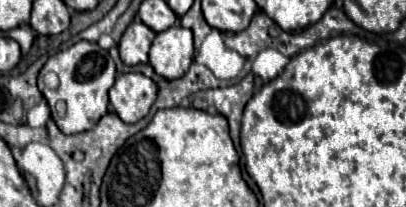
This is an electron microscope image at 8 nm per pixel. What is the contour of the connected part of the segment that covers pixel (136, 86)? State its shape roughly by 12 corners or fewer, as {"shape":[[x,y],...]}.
{"shape":[[141,72],[121,74],[109,90],[123,122],[139,122],[157,98]]}

